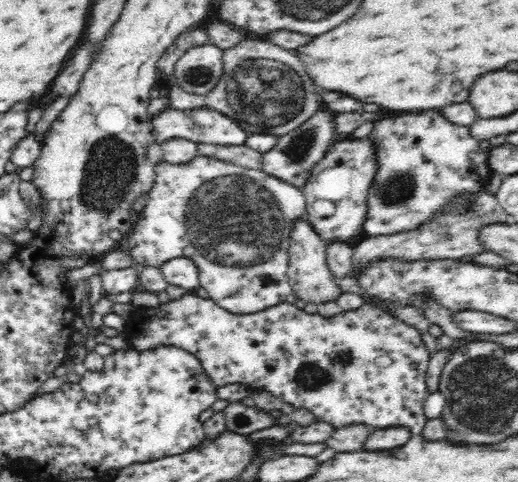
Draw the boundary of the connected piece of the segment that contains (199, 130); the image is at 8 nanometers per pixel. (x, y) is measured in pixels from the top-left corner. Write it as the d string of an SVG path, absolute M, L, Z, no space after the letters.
M203 106L192 110L178 110L168 108L158 115L154 115L153 129L149 144L160 144L170 138L189 139L190 141L220 145L242 145L246 143L249 133L232 119L212 107Z

